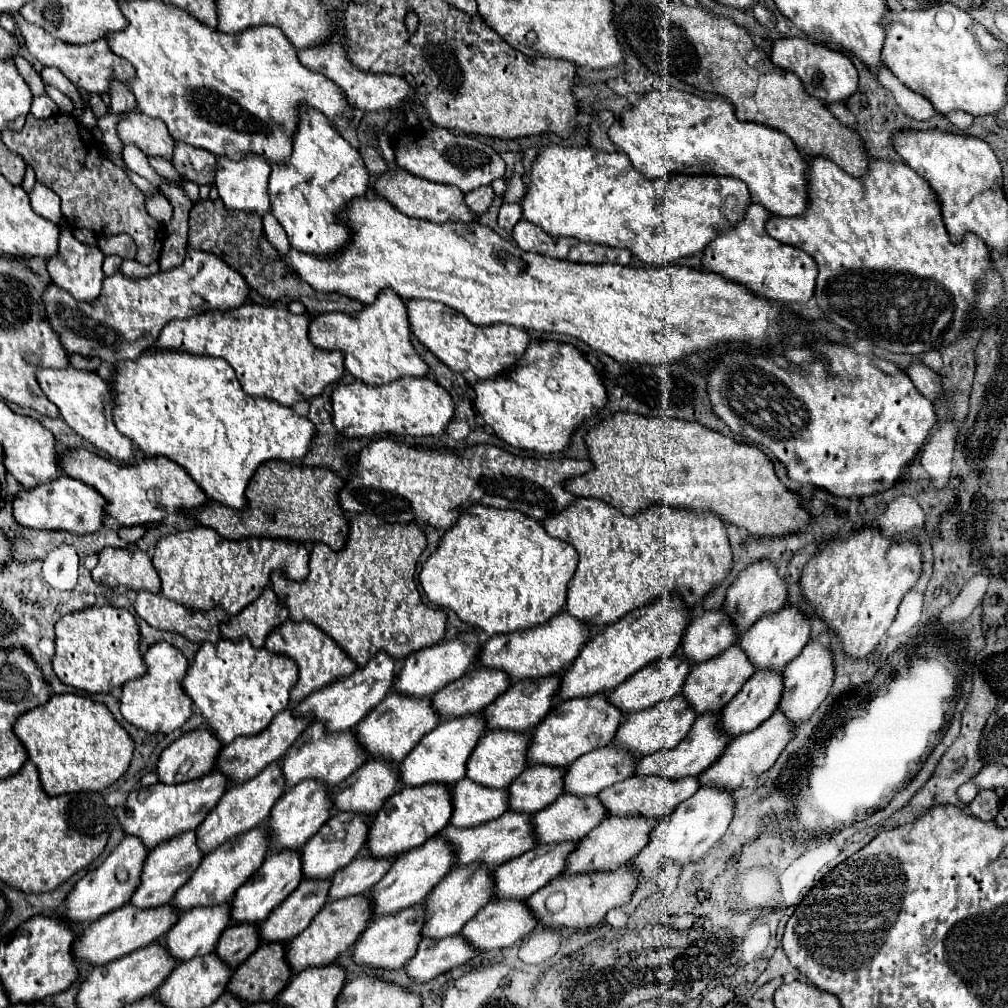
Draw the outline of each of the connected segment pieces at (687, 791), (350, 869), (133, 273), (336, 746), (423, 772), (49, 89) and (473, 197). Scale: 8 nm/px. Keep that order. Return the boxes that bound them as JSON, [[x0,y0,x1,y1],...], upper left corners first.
[[599,776,699,818],[329,854,395,900],[120,259,159,278],[283,722,369,786],[399,712,485,786],[45,85,73,114],[465,186,495,214]]

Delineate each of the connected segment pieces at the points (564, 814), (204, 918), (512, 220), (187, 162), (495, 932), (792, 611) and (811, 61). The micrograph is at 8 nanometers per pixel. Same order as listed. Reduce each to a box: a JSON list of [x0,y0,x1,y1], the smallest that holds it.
[[533,794,605,844],[163,902,233,962],[499,202,521,230],[171,142,215,184],[461,900,537,952],[741,606,811,670],[771,38,857,102]]

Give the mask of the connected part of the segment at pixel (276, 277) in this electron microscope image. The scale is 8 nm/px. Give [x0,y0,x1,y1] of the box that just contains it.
[189,198,363,316]

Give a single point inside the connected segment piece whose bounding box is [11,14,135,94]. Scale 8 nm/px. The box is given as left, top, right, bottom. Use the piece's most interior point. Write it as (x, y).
(90, 66)

